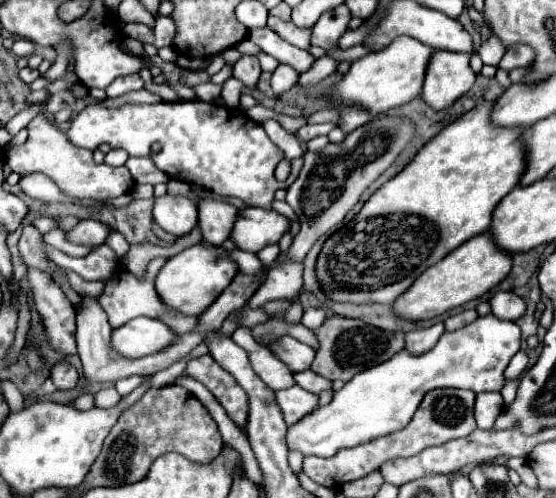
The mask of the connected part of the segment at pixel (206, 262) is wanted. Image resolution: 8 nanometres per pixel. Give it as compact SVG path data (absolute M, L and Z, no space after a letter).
M195 244L165 262L155 278L155 290L165 306L197 318L217 300L217 296L229 286L235 274L237 266L227 258L227 252L223 248L205 248L201 244Z

